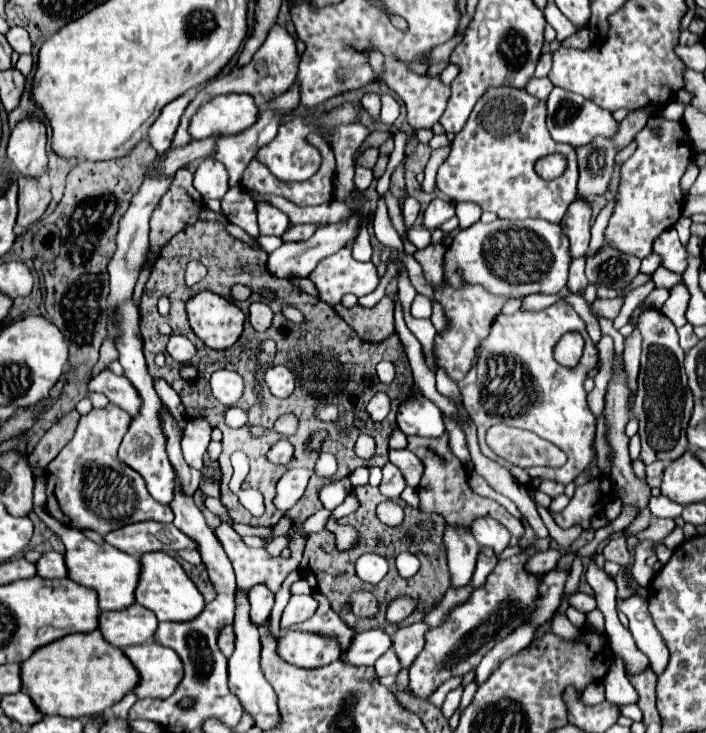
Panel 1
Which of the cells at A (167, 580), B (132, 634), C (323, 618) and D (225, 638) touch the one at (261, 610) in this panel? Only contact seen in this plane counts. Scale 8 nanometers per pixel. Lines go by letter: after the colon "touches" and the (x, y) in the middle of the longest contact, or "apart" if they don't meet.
A: apart
B: apart
C: apart
D: apart

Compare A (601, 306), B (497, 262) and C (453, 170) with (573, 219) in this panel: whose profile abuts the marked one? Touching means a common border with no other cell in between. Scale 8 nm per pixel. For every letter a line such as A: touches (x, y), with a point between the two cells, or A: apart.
A: apart
B: touches (568, 240)
C: touches (567, 209)

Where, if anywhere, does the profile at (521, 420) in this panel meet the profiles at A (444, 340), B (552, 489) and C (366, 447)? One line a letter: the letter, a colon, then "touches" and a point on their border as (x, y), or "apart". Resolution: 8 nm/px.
A: touches (477, 348)
B: touches (551, 480)
C: apart

